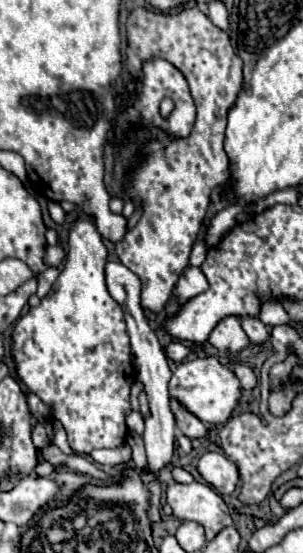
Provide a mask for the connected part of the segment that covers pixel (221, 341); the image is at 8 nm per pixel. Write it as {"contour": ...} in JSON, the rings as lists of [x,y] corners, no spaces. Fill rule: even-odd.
{"contour":[[[226,316],[222,318],[216,328],[210,332],[210,338],[208,342],[218,348],[220,352],[230,352],[230,354],[236,354],[240,350],[244,350],[250,340],[248,336],[244,334],[242,326],[240,326],[240,320],[236,316]]]}

